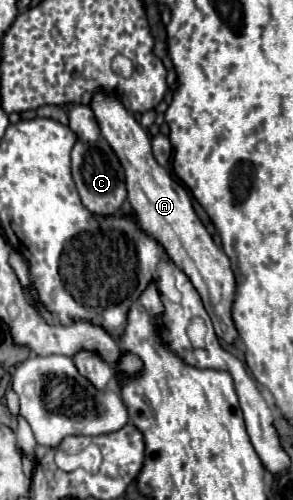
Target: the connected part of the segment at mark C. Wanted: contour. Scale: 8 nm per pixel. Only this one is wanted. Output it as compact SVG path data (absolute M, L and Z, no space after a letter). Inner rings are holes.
M99 138L97 142L77 142L73 146L71 174L73 174L73 182L77 186L81 202L87 210L91 210L91 214L111 216L121 208L121 204L127 198L125 174L119 164L119 158L115 156L113 148L103 138Z

